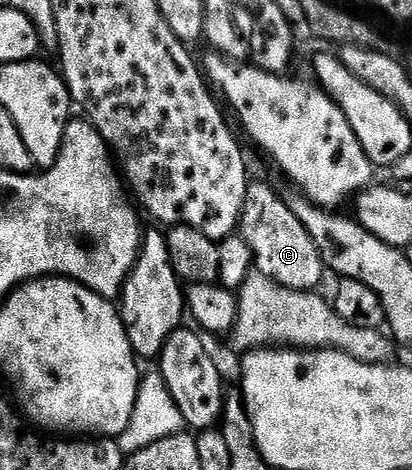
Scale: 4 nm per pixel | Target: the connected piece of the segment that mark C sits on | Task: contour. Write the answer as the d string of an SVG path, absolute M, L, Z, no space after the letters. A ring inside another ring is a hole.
M255 180L248 184L237 233L238 236L245 239L245 243L249 243L255 260L254 268L258 272L275 280L281 287L291 288L295 292L315 291L320 288L318 285L323 281L325 266L322 255L317 251L317 243L313 243L309 231L305 231L305 227L301 227L301 219L297 219L297 215L293 215L293 211L289 211L286 200L275 194L273 186Z

